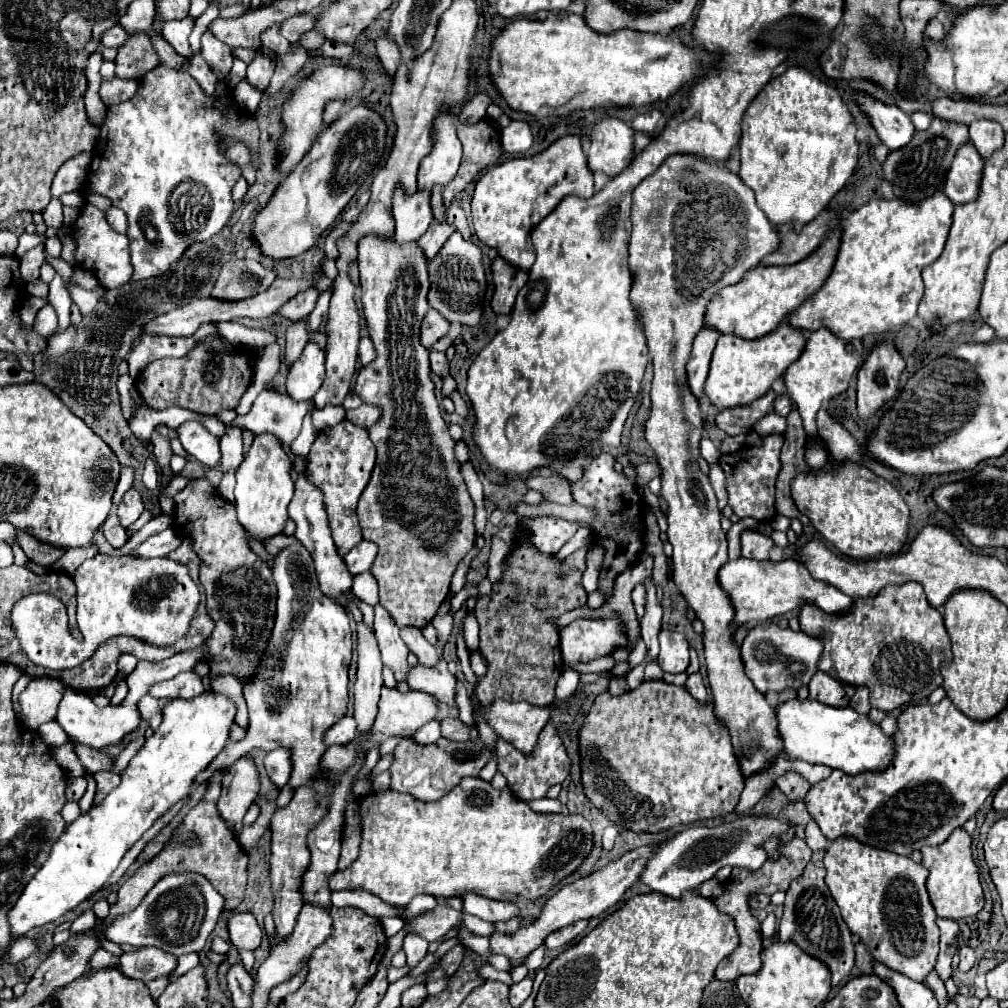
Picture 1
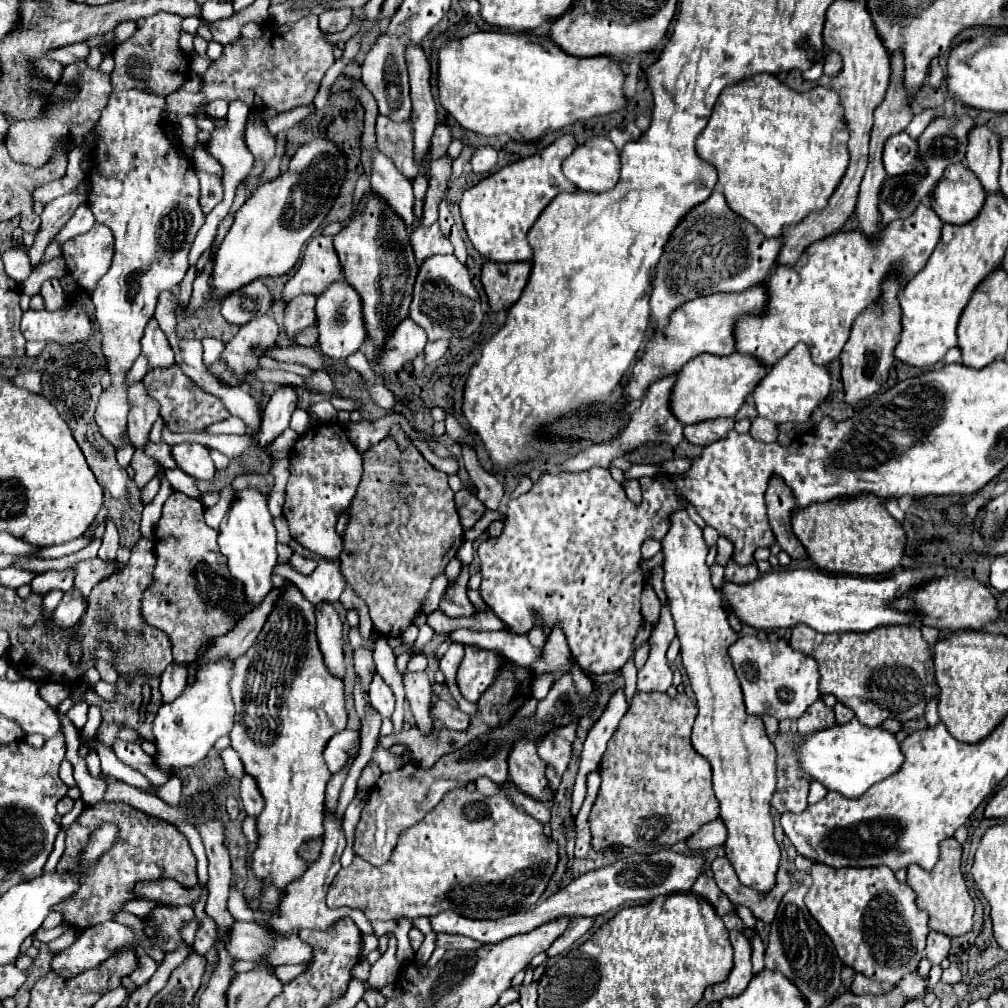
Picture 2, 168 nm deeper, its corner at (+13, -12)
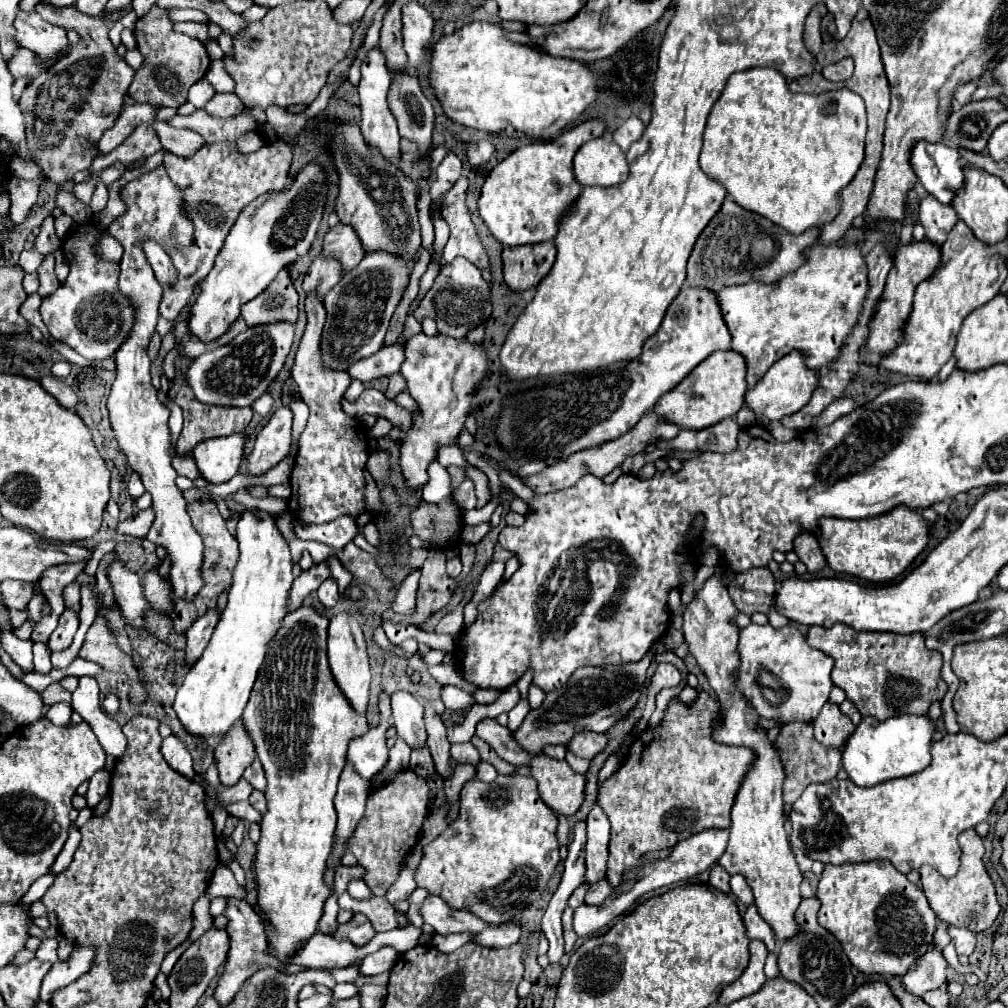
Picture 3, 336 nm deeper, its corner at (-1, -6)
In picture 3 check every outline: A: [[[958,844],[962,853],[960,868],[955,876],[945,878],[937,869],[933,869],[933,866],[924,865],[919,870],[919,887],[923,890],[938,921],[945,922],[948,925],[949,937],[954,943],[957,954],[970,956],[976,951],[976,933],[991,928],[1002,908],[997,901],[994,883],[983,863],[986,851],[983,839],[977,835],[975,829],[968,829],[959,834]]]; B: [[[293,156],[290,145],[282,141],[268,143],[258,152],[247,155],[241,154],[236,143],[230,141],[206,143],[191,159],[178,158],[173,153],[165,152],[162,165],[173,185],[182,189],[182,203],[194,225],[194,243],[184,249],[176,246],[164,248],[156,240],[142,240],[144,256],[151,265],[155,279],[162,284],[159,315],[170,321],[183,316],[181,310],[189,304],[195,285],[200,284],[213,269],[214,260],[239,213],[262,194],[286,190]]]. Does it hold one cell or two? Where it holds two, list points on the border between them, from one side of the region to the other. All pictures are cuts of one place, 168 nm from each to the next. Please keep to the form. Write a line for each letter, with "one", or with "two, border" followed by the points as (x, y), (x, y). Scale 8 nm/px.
A: two, border (948, 926), (966, 927), (975, 933)
B: two, border (165, 248), (164, 251), (174, 267), (175, 279), (171, 284), (162, 285)

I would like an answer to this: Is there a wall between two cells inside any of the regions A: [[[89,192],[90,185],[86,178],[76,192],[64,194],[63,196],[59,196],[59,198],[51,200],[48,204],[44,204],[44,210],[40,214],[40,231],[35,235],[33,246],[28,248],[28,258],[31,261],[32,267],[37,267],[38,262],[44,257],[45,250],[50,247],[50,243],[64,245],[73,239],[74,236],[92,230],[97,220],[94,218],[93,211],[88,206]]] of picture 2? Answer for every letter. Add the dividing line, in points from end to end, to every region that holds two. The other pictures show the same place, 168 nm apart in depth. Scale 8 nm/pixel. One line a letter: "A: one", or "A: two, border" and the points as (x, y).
A: two, border (87, 203), (83, 202), (72, 213), (70, 219), (51, 239), (52, 242)

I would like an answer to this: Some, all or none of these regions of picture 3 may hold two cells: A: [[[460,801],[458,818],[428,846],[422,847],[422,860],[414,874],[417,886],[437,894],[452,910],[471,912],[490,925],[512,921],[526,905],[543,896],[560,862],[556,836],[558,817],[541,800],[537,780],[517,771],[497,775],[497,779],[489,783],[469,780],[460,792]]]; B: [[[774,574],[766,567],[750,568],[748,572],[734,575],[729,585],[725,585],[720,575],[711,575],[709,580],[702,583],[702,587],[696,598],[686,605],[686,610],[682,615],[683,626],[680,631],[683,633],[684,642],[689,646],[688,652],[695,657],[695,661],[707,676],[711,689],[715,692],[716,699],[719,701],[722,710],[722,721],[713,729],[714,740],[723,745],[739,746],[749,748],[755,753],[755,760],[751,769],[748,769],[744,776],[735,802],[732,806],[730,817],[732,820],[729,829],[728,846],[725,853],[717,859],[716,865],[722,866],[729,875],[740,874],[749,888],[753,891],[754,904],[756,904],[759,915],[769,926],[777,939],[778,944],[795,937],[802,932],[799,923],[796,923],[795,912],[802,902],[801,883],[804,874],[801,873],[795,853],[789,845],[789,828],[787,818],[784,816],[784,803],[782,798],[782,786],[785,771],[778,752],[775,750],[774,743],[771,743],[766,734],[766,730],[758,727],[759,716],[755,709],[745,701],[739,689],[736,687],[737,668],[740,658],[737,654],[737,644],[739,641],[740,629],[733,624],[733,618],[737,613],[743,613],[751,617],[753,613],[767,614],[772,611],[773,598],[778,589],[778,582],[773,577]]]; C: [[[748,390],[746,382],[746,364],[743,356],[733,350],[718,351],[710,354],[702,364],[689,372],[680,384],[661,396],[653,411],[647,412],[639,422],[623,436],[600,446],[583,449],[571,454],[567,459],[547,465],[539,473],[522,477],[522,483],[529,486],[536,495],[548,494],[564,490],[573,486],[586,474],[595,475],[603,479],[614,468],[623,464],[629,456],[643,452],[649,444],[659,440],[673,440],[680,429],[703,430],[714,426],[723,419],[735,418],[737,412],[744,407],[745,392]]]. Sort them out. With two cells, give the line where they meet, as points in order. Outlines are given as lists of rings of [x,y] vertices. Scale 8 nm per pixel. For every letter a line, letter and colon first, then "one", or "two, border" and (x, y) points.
A: one
B: two, border (726, 585), (728, 595), (738, 612)
C: two, border (654, 410), (659, 417), (674, 423), (679, 429)

